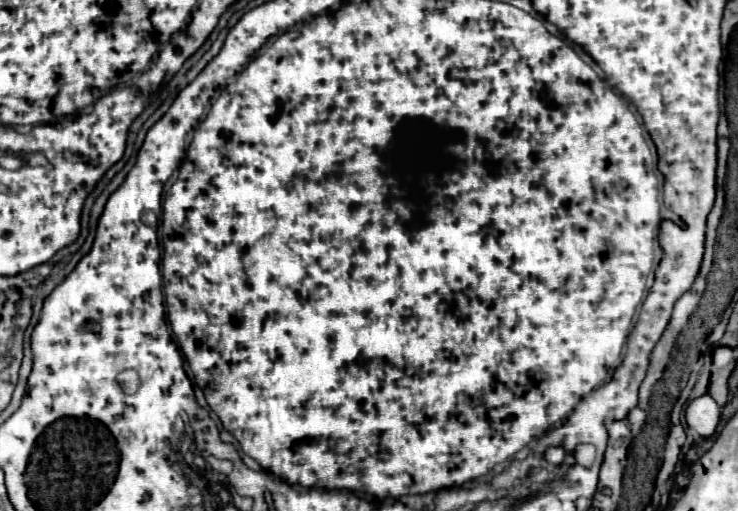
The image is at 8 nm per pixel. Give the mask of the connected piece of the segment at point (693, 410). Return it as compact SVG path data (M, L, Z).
M705 394L701 398L695 398L689 402L687 410L685 410L685 418L687 424L701 436L711 436L719 424L719 412L721 408L717 406L717 402Z

